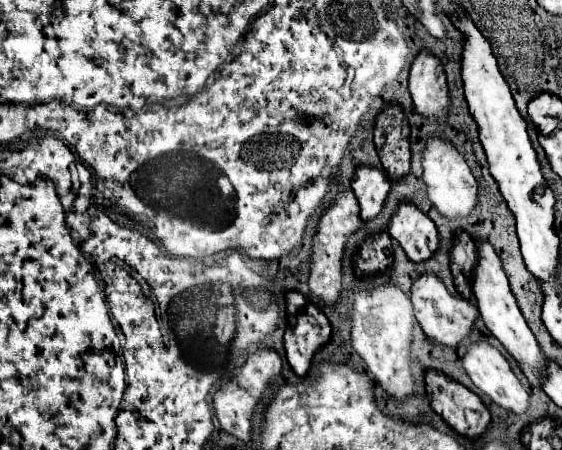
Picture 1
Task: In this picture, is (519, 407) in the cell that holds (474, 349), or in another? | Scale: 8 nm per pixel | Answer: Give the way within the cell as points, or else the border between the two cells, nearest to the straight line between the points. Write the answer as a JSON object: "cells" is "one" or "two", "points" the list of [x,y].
{"cells":"one","points":[[512,396]]}

